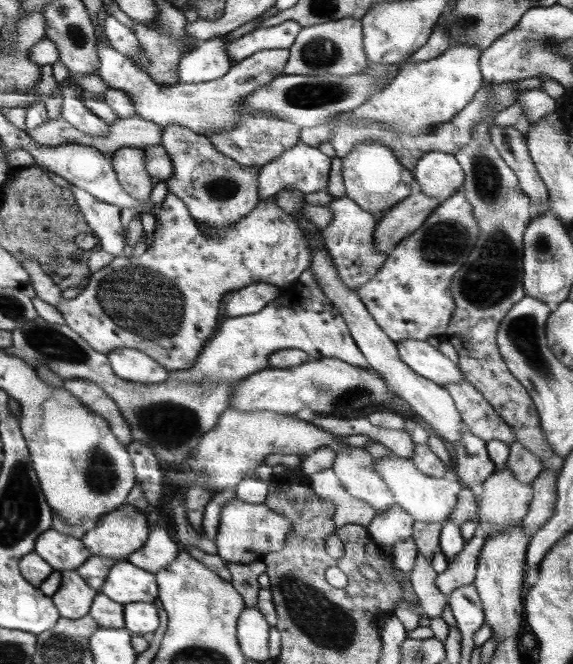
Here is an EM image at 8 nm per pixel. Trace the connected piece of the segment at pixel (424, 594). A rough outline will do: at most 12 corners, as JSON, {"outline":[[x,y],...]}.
{"outline":[[417,555],[409,572],[413,591],[426,618],[419,627],[440,618],[449,601],[436,586],[431,560]]}

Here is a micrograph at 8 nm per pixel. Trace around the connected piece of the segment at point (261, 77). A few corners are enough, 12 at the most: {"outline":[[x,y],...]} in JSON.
{"outline":[[98,41],[95,73],[136,115],[200,133],[234,128],[241,102],[282,75],[287,48],[220,78],[156,84]]}

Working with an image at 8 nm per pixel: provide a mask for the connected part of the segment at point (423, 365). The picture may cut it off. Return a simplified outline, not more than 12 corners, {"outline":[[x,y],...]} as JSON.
{"outline":[[428,342],[396,346],[402,362],[432,382],[466,381],[459,367]]}

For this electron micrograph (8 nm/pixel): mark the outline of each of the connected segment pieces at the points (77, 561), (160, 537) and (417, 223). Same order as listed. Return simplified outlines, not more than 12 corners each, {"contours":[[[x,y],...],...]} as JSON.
{"contours":[[[52,527],[34,553],[55,572],[77,569],[92,556],[82,539]],[[151,529],[125,560],[156,574],[178,556],[180,544],[168,530]],[[407,195],[377,222],[374,244],[389,253],[441,204]]]}

